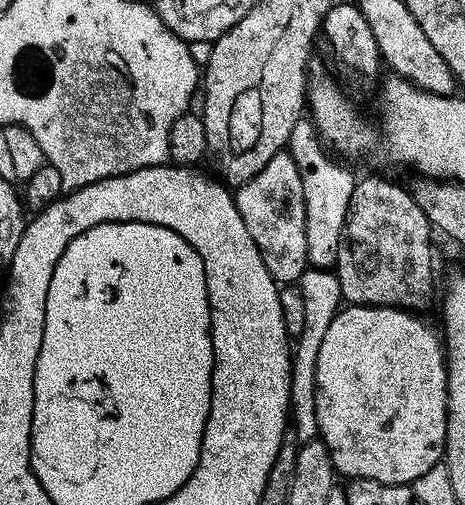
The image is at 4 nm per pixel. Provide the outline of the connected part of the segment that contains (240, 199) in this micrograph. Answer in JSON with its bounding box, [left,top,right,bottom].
[234,150,309,285]

